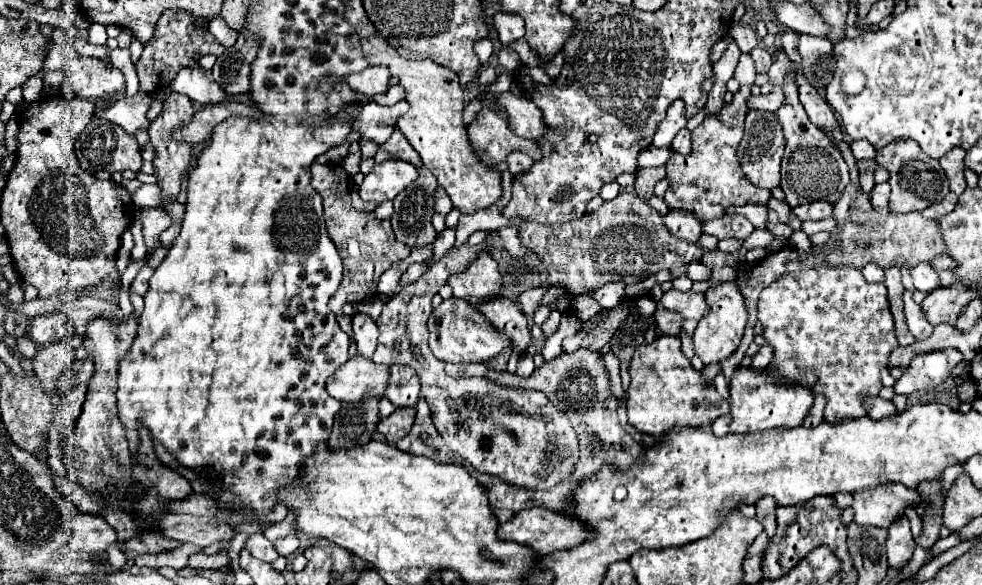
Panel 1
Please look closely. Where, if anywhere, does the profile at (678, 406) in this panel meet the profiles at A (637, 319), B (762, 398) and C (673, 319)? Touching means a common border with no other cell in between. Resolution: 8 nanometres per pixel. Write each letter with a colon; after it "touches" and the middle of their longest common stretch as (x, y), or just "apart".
A: touches (641, 345)
B: touches (729, 405)
C: touches (668, 335)

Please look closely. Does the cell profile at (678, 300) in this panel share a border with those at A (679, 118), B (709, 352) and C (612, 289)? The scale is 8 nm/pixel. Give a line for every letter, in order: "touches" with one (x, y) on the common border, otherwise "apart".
A: apart
B: touches (706, 305)
C: apart

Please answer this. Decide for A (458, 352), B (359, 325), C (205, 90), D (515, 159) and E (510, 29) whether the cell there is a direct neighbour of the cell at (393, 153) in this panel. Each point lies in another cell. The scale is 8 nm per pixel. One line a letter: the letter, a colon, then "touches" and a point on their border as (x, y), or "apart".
A: apart
B: apart
C: apart
D: apart
E: apart

